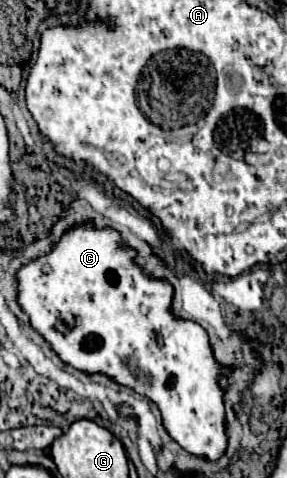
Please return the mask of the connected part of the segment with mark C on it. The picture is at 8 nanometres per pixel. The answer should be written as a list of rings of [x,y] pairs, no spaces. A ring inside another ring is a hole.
[[[74,228],[62,236],[52,254],[38,258],[18,272],[18,302],[22,310],[30,314],[32,326],[52,344],[66,364],[88,374],[106,374],[116,382],[134,388],[138,394],[148,396],[160,408],[168,434],[184,450],[196,456],[206,456],[208,460],[216,460],[226,448],[224,404],[222,392],[216,384],[216,362],[208,346],[208,334],[200,324],[176,320],[168,312],[174,294],[172,286],[164,280],[150,280],[144,276],[142,270],[132,264],[134,254],[134,250],[122,246],[120,234],[112,228]],[[140,372],[144,372],[142,380],[138,378]]]

